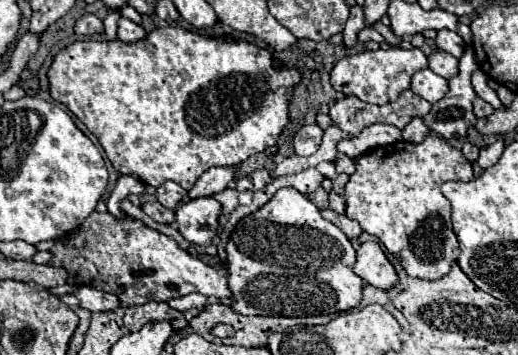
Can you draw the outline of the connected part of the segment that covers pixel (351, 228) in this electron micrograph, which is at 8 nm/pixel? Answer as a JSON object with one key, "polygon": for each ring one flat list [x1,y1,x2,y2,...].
{"polygon":[[331,209,321,211,321,215,323,215,327,221,331,221,333,225,337,225,337,227,347,235,347,239,357,239,357,237,361,235,361,227,359,227,359,223,353,221,353,219,349,219,347,215,339,215,339,213,331,211]]}

